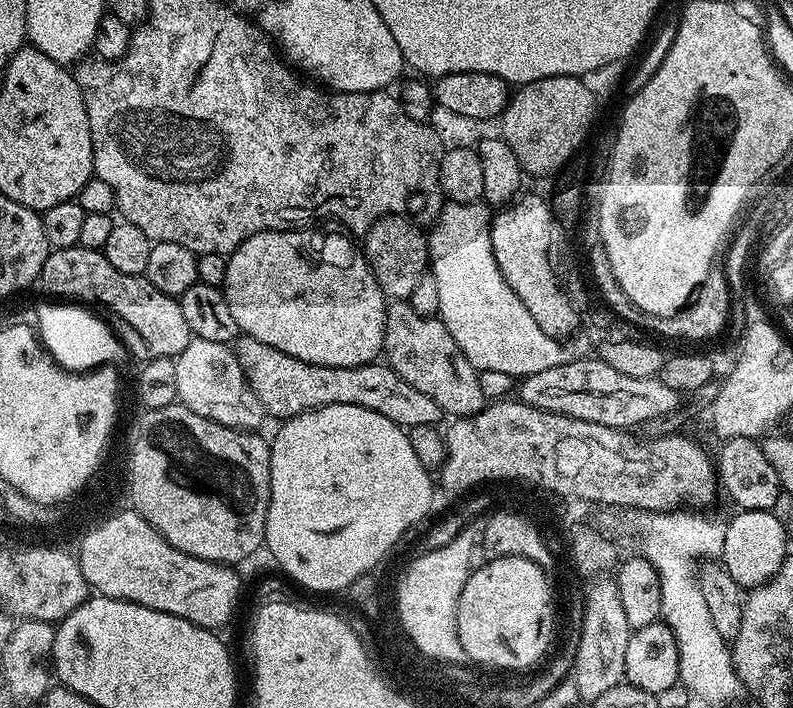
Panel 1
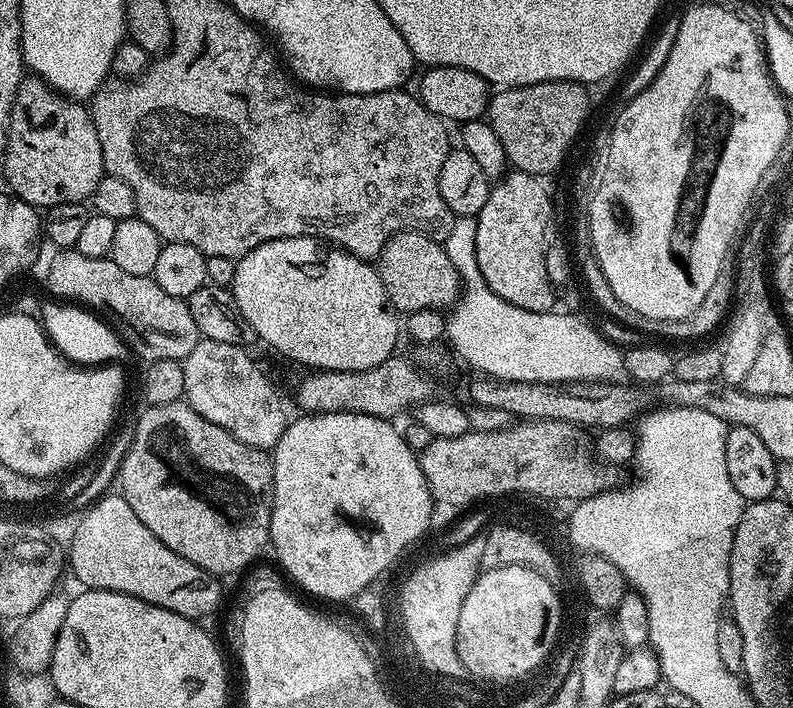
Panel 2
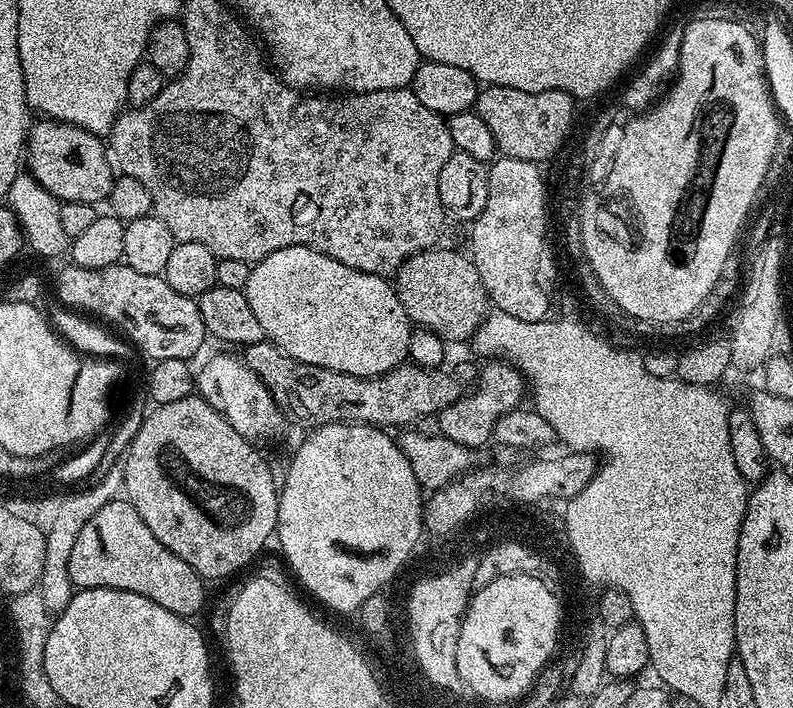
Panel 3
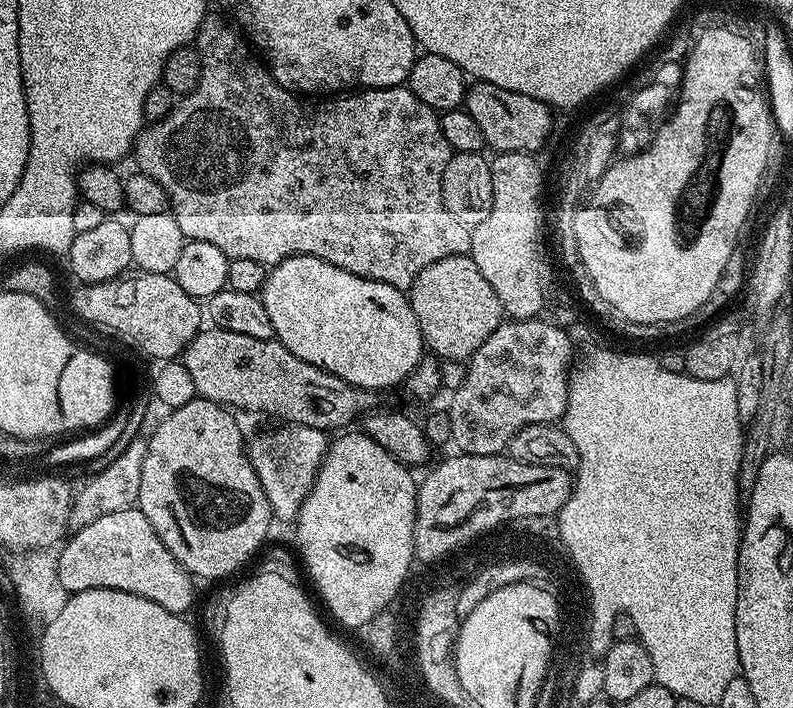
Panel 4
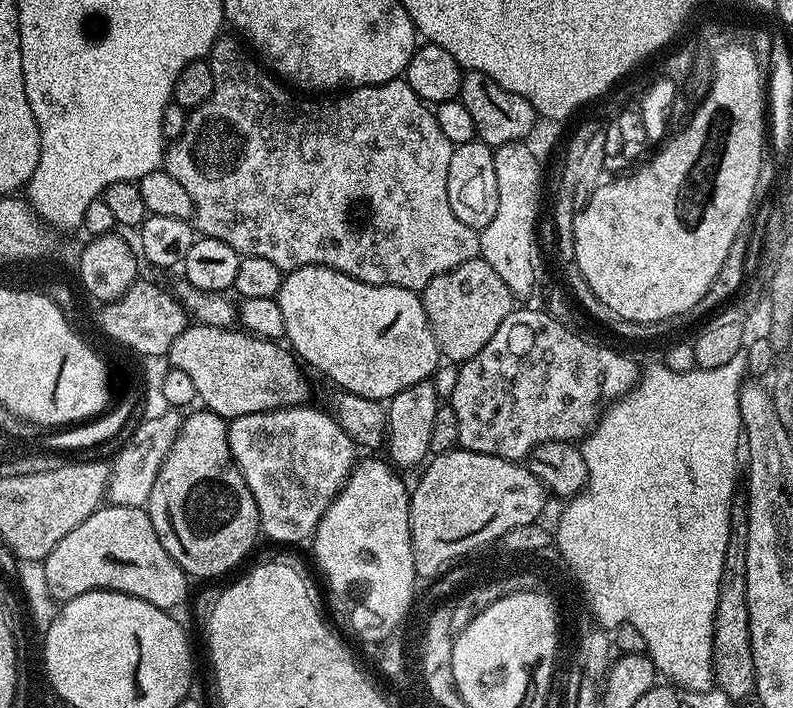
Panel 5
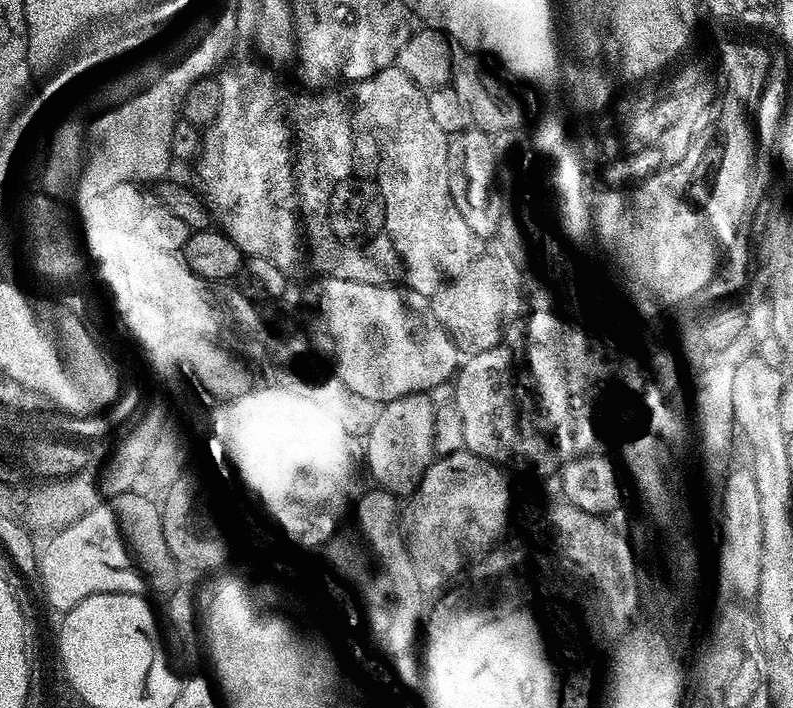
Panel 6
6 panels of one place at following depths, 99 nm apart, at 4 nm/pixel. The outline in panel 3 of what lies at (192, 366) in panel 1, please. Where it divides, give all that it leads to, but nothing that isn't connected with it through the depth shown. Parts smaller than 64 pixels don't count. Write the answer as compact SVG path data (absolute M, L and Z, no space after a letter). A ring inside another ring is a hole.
M216 354L198 368L194 386L197 395L214 410L218 410L238 434L255 444L278 437L288 426L286 417L277 406L263 380L242 361L230 354Z

